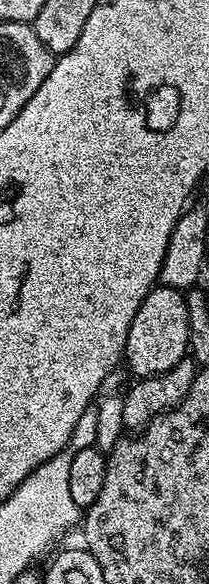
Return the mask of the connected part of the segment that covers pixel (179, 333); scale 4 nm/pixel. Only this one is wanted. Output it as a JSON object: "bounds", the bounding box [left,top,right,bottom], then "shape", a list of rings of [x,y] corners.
{"bounds":[125,284,189,378],"shape":[[[156,284],[155,288],[145,295],[141,307],[137,307],[137,315],[133,315],[133,323],[127,336],[127,352],[125,365],[136,374],[136,378],[161,375],[188,356],[189,350],[189,311],[187,298],[178,289],[167,285]]]}

